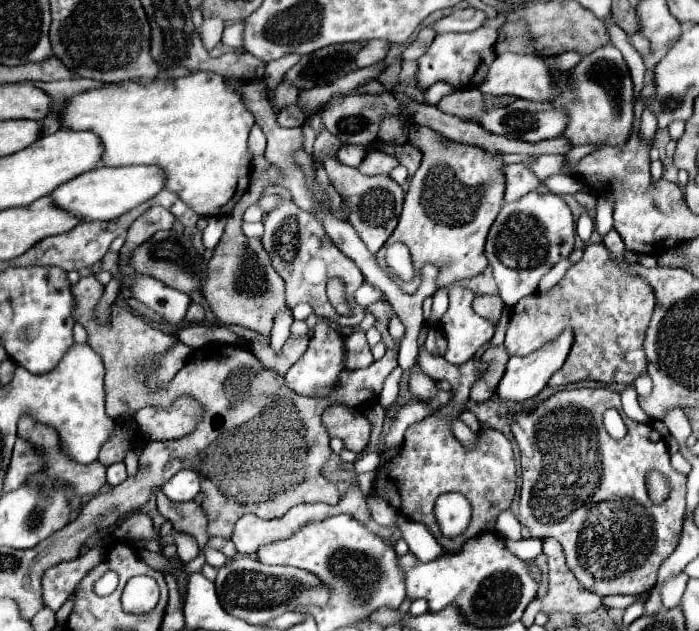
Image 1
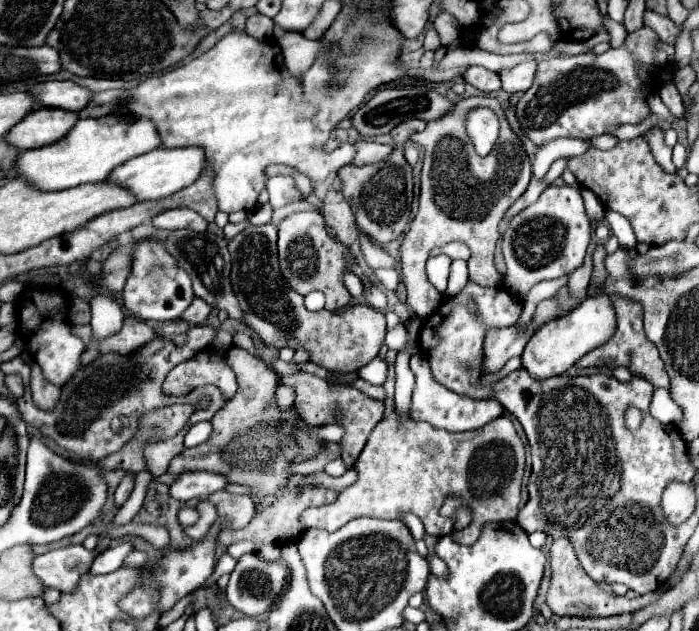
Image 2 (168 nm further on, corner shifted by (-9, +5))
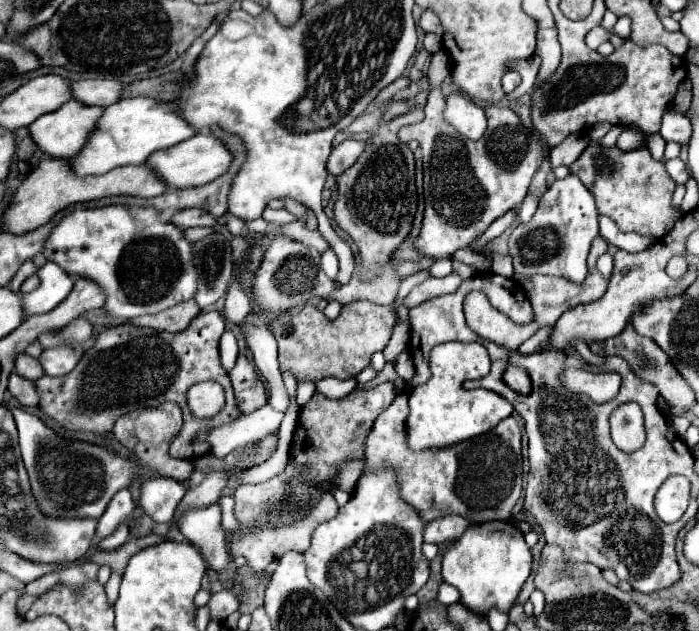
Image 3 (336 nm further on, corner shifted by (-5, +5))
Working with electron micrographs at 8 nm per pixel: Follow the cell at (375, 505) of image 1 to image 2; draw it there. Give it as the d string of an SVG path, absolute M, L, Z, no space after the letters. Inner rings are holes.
M403 514L403 516L401 516L401 522L409 528L409 532L411 532L411 536L413 536L415 540L419 540L419 538L425 534L421 520L417 520L413 514Z

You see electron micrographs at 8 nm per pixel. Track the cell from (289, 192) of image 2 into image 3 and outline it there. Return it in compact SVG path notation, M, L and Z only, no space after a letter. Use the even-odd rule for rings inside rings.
M285 198L285 210L289 210L297 220L307 220L307 212L309 212L309 208L303 206L303 204L297 202L297 200L289 200L289 198Z

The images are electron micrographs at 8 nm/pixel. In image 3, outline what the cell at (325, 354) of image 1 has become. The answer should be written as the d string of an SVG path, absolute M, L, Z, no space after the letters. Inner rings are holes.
M265 404L259 410L243 414L241 420L235 420L233 424L213 428L213 432L201 432L199 438L209 440L211 452L215 456L225 458L229 452L243 448L247 444L255 444L267 434L277 432L281 420L283 420L283 412L277 412L269 404Z

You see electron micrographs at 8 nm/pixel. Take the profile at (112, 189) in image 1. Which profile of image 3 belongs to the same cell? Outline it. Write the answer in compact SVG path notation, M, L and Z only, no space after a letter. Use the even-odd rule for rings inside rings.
M199 132L197 136L193 136L193 140L185 140L173 148L153 152L153 156L147 160L147 164L153 164L153 168L157 168L157 174L171 188L189 188L189 186L201 186L205 182L211 182L217 176L225 174L231 162L233 162L233 152L219 138L207 132Z

